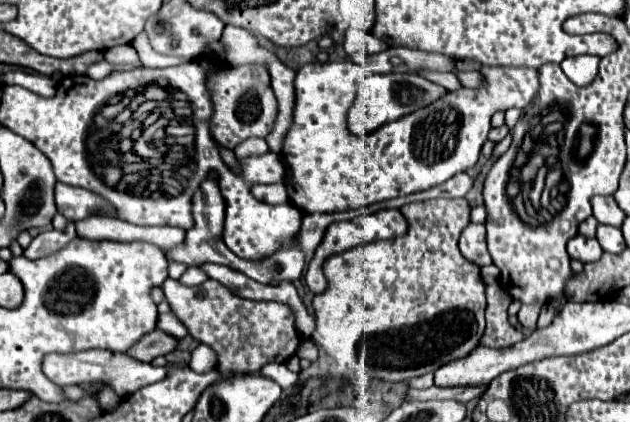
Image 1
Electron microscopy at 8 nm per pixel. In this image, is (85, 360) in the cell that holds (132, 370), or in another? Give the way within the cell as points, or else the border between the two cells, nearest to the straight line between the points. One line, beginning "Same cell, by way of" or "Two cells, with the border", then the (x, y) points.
Same cell, by way of (108, 364)

